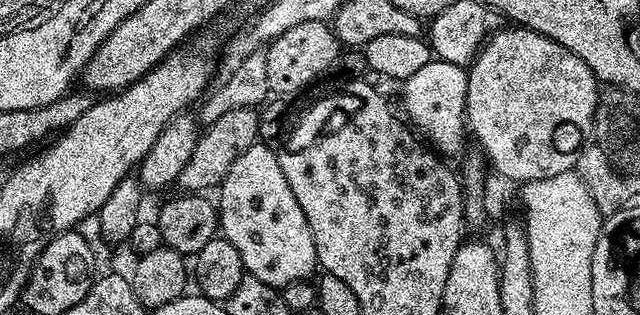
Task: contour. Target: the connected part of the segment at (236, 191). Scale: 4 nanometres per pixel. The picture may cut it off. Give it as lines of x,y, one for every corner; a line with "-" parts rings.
252,146
238,160
218,187
219,233
242,256
245,271
262,284
282,288
294,280
311,279
317,273
316,249
306,212
294,200
286,176
282,176
280,159
271,146

